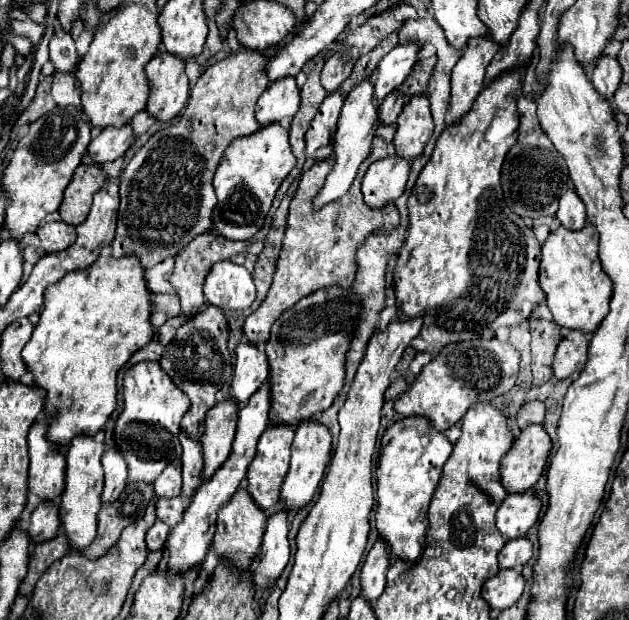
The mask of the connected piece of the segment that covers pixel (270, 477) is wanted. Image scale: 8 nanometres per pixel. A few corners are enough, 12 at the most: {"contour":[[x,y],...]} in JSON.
{"contour":[[270,424],[246,472],[246,490],[278,504],[294,428]]}

